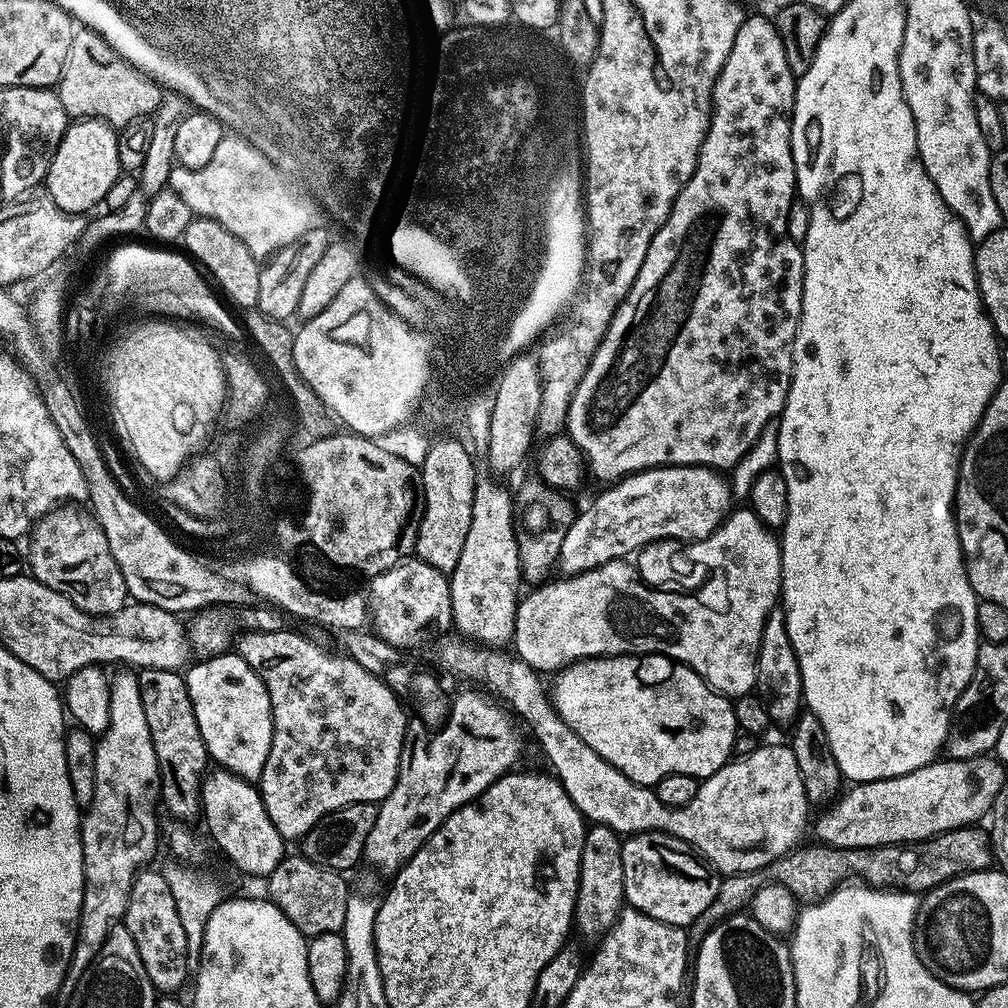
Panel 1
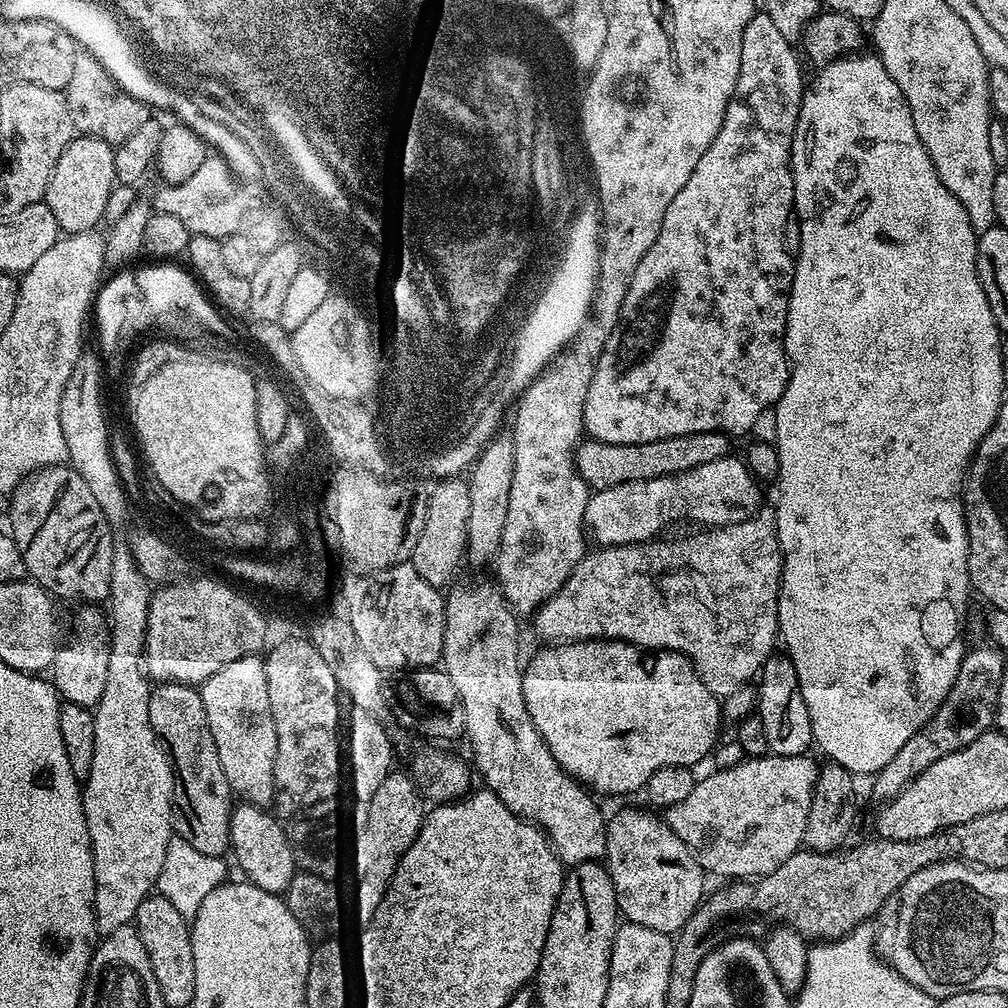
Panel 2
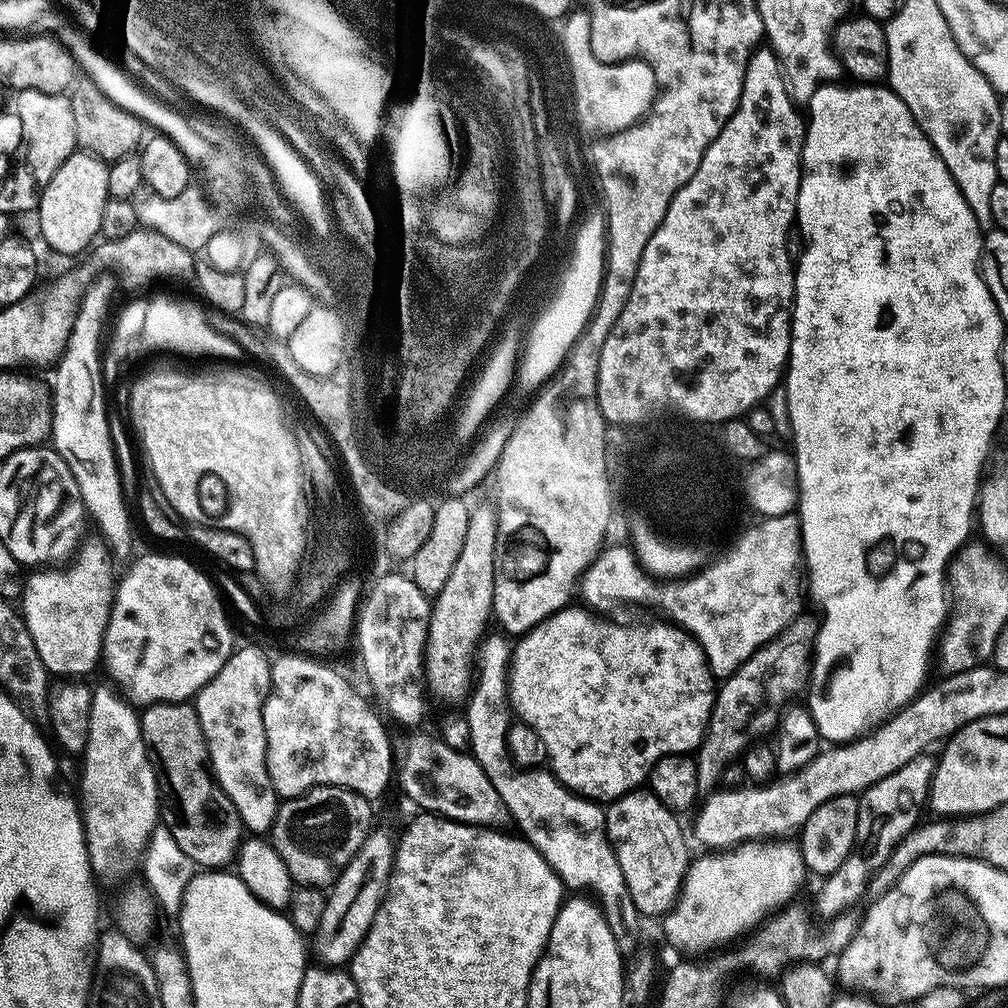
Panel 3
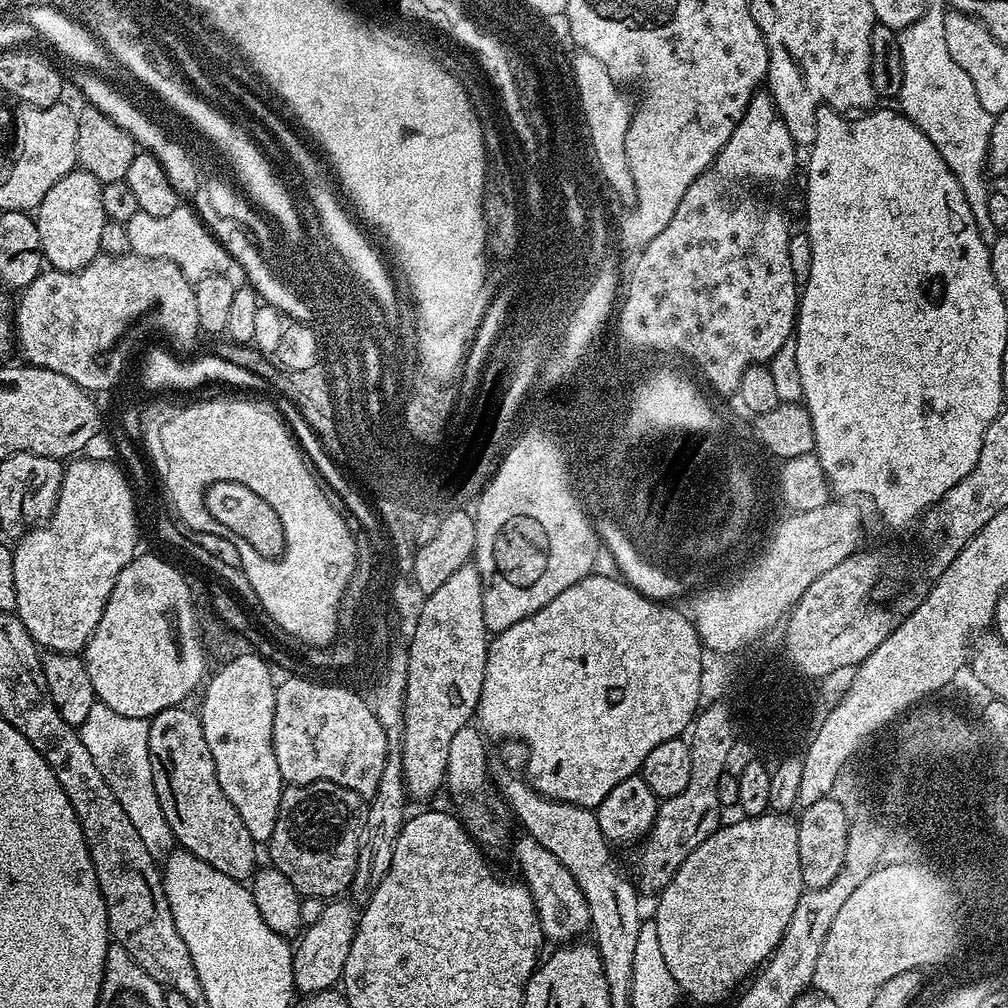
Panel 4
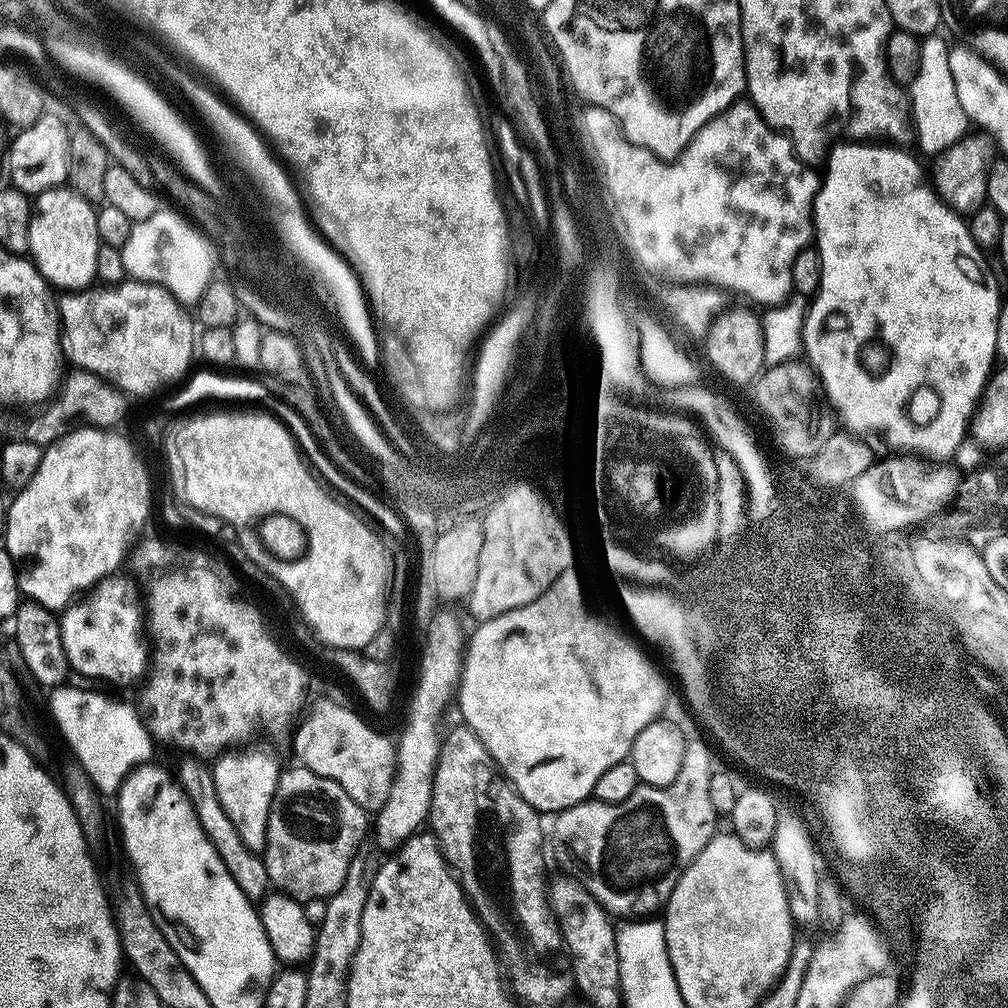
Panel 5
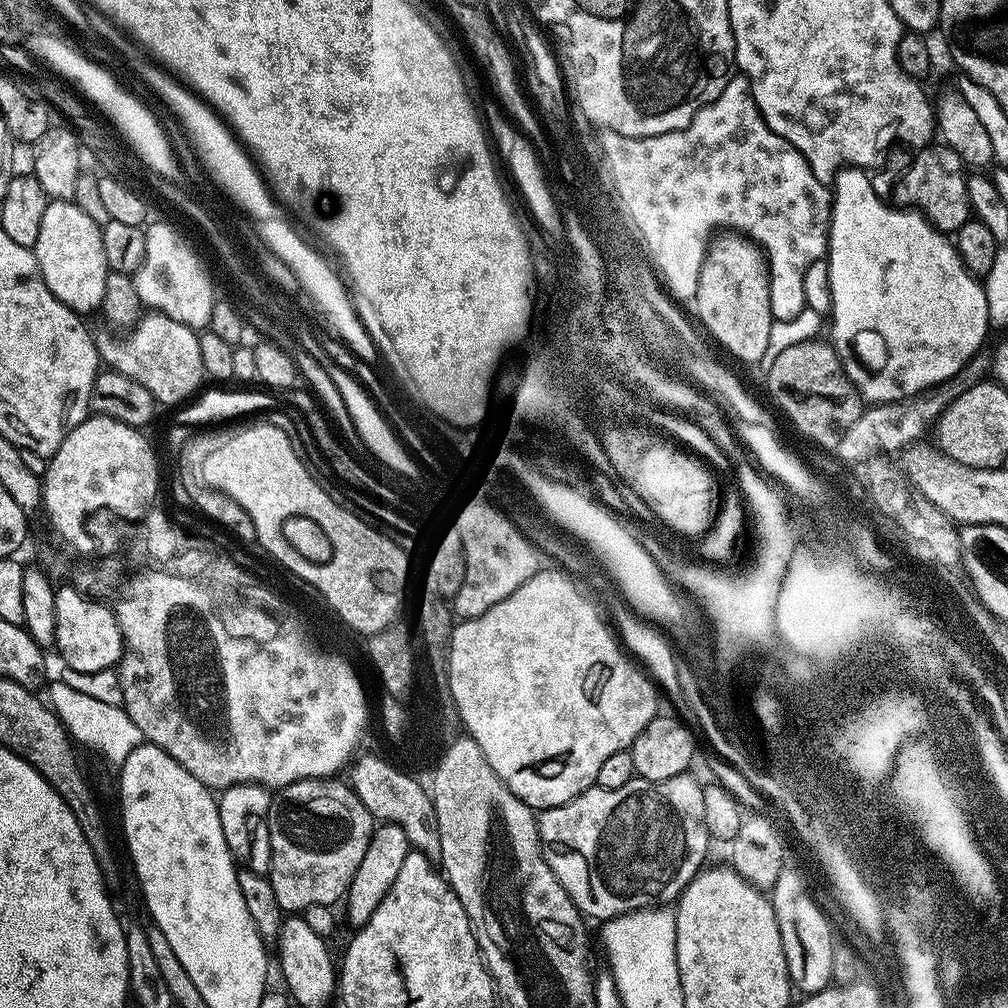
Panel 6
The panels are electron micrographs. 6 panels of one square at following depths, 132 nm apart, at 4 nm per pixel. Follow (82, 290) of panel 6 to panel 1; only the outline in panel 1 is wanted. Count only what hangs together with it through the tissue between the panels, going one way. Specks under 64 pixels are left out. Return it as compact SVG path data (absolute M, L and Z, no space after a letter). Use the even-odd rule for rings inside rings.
M78 120L69 123L64 137L48 167L46 191L62 211L69 214L88 214L97 204L103 205L107 191L122 176L117 160L117 129L103 120Z

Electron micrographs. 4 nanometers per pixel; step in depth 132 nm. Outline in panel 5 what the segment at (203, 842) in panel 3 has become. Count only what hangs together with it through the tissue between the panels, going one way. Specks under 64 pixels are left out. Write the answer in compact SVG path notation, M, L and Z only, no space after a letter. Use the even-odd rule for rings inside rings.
M200 758L184 759L186 760L182 761L176 770L174 768L174 776L179 788L187 796L206 838L210 840L214 850L218 850L230 878L234 878L234 882L238 882L242 894L246 894L246 898L253 902L263 900L270 892L263 855L250 850L250 846L246 846L246 842L242 842L242 838L238 838L238 830L234 830L234 822L230 822L230 818L226 818L226 810L222 810L222 802L218 802L218 790L214 790L211 767Z

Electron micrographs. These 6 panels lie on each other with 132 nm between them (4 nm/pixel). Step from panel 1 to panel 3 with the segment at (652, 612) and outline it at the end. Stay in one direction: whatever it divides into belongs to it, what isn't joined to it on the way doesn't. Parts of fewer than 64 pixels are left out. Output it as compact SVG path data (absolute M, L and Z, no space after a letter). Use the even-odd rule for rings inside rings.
M792 514L768 516L760 521L746 529L724 557L721 555L711 566L679 582L654 582L640 567L631 547L605 547L584 572L582 592L584 588L586 595L600 600L652 603L661 608L669 621L691 632L700 643L713 677L727 678L802 612L800 521Z

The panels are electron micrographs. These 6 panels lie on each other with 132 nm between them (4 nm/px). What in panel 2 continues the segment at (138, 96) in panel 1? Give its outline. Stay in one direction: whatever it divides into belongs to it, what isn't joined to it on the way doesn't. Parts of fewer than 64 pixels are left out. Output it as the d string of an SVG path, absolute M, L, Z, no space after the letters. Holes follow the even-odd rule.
M81 51L74 58L74 68L70 70L70 82L63 88L64 101L70 110L72 127L81 136L96 136L113 146L126 142L142 122L150 119L148 105L126 94L114 82L114 78L96 58Z

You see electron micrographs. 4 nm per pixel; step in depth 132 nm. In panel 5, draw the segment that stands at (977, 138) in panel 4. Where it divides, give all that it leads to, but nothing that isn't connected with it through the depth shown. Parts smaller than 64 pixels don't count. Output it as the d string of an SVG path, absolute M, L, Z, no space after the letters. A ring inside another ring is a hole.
M940 34L923 37L918 74L910 86L910 124L914 129L914 140L916 136L921 150L931 158L939 157L970 132L968 115L962 110L962 102L958 102L958 90L954 90L954 78L950 75L949 47L949 41L944 41Z

